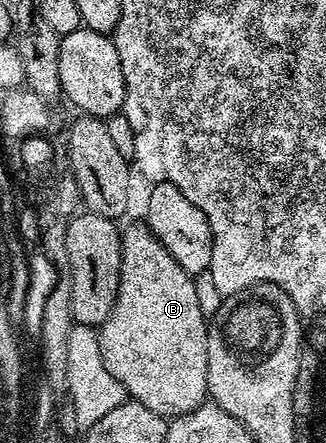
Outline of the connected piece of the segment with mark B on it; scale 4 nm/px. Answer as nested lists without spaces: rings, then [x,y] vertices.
[[[143,221],[132,222],[120,231],[122,264],[118,280],[118,296],[108,319],[98,327],[102,364],[110,376],[124,386],[125,395],[138,404],[146,404],[150,412],[158,412],[166,420],[205,405],[208,398],[208,365],[206,344],[210,329],[198,306],[195,280],[166,252],[152,230]]]

